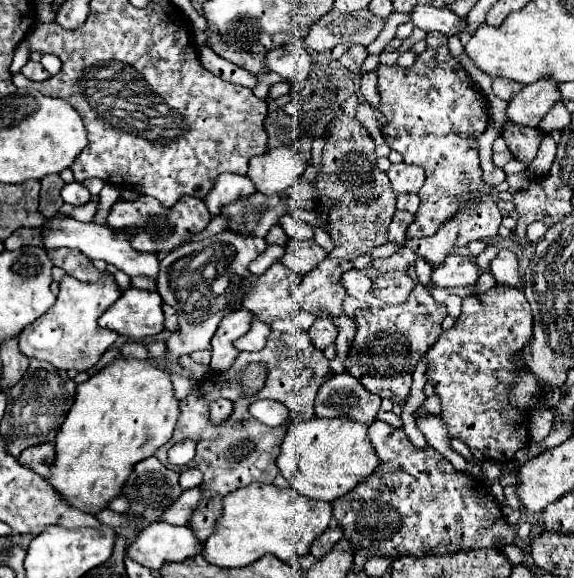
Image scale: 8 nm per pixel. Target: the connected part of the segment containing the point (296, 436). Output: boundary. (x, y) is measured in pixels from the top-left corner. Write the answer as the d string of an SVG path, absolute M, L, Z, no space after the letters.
M311 418L289 428L289 434L281 444L277 466L299 494L333 502L353 490L361 480L369 478L379 466L379 456L371 446L363 422L351 418Z

